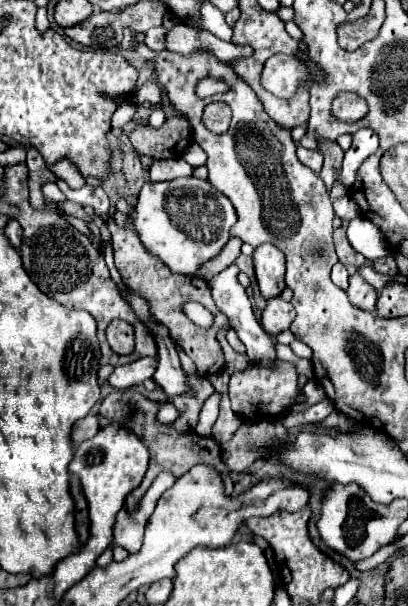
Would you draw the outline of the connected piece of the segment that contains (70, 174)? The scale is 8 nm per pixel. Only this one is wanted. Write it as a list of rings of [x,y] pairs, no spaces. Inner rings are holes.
[[[60,160],[58,164],[54,164],[52,168],[50,168],[58,178],[62,178],[70,188],[82,188],[82,186],[86,186],[86,180],[80,176],[80,172],[74,168],[74,164],[72,162],[68,162],[68,160]]]

